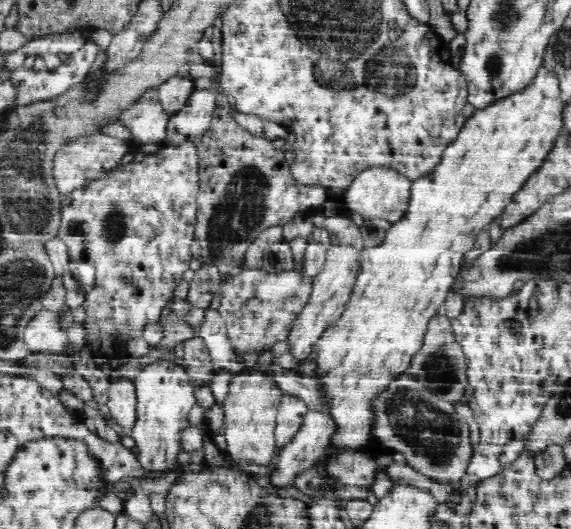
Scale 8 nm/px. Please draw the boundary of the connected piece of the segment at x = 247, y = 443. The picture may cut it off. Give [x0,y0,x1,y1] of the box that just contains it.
[223,369,284,464]

